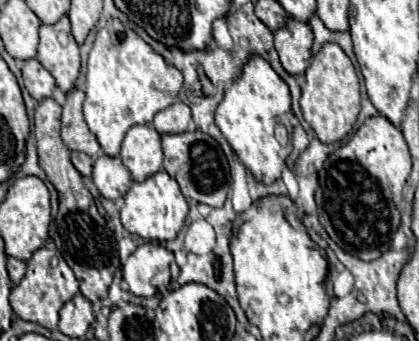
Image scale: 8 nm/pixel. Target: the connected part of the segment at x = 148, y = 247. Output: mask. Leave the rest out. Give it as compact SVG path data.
M146 242L130 254L122 266L124 280L130 286L130 292L136 296L150 298L156 294L156 288L150 284L152 276L174 262L174 254L158 242Z

